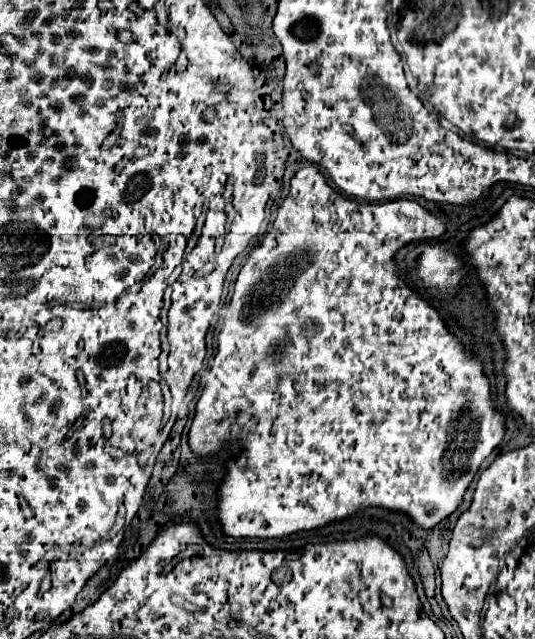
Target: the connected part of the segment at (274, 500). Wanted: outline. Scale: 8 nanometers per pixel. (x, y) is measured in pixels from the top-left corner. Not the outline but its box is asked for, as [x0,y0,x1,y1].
[189,166,505,538]

